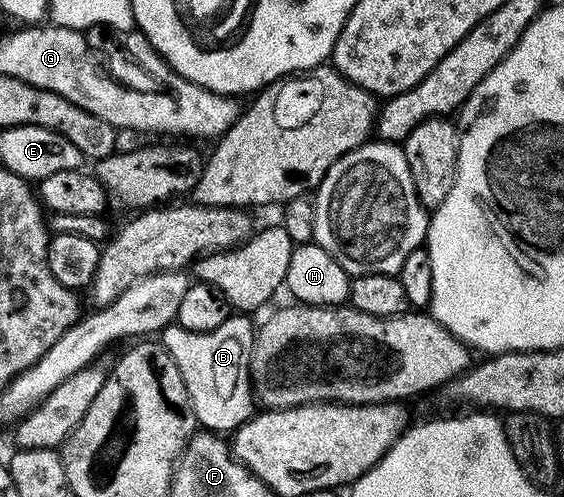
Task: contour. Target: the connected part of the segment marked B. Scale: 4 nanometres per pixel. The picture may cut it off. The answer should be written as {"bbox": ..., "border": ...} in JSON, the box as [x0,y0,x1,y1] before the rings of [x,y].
{"bbox":[159,315,255,435],"border":[[[230,315],[223,327],[215,327],[210,333],[188,333],[183,326],[174,323],[159,334],[159,344],[175,359],[175,367],[179,367],[179,375],[183,375],[198,426],[221,435],[236,431],[255,413],[249,368],[255,325],[245,317],[248,316]]]}

